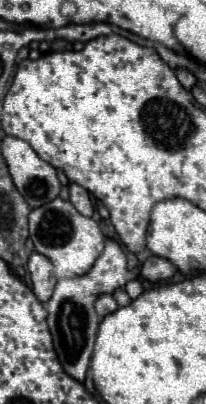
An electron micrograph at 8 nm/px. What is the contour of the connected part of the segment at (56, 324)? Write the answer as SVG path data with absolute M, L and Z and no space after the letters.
M106 238L106 248L102 256L96 260L96 264L90 268L90 272L86 272L84 276L62 278L56 282L54 294L46 304L48 326L54 338L54 348L58 352L58 358L64 366L64 372L76 378L78 382L84 382L90 356L92 356L92 348L94 348L94 340L96 340L96 332L98 332L98 324L100 324L100 318L96 316L96 310L94 310L94 300L100 294L112 294L114 290L124 288L128 280L132 280L132 274L126 268L124 250L120 248L116 240Z

